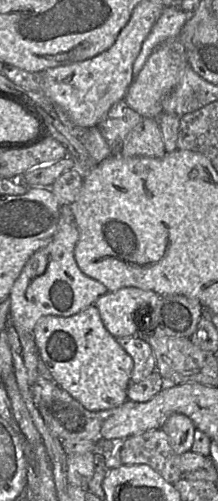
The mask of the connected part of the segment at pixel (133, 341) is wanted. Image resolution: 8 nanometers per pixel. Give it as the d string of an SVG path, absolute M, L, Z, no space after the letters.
M143 335L116 338L120 346L131 356L134 368L131 382L137 383L157 373L156 358L151 345Z

